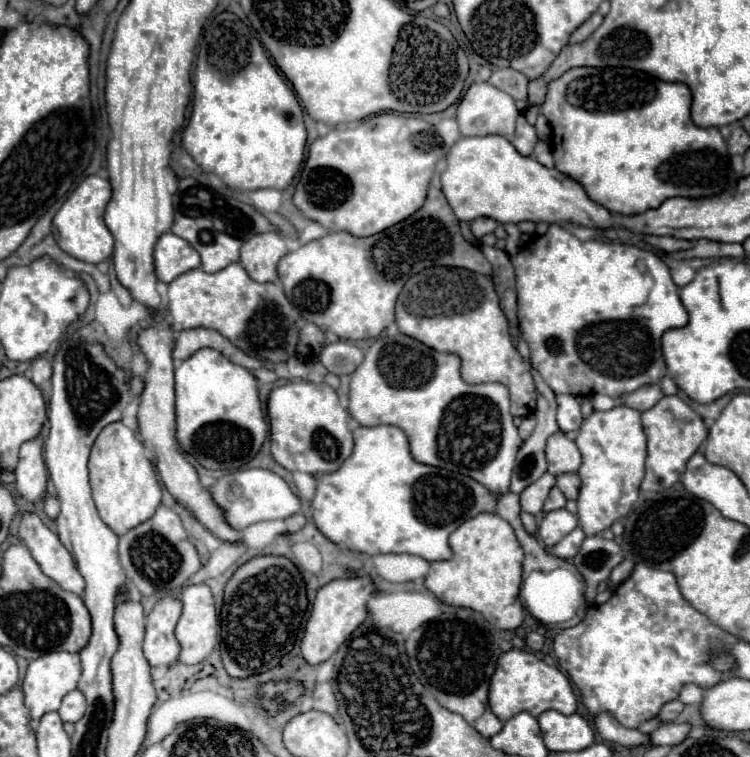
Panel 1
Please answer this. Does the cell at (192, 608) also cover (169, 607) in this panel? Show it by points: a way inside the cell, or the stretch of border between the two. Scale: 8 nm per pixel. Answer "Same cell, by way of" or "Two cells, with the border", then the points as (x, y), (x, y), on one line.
Two cells, with the border (179, 598), (183, 603), (181, 616)

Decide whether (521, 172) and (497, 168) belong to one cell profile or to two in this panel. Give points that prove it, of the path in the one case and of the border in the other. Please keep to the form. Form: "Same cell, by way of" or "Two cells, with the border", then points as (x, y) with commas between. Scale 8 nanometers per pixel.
Same cell, by way of (508, 175)

